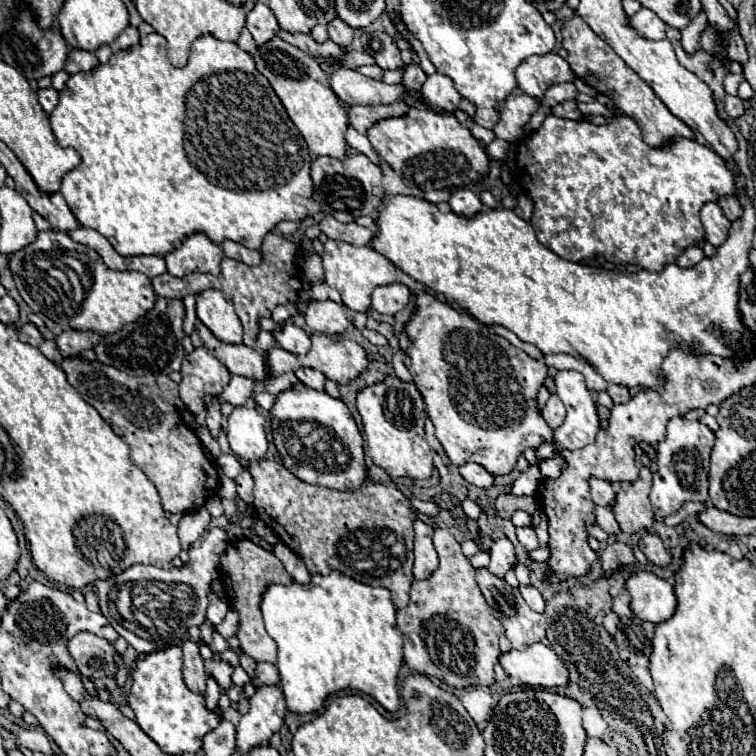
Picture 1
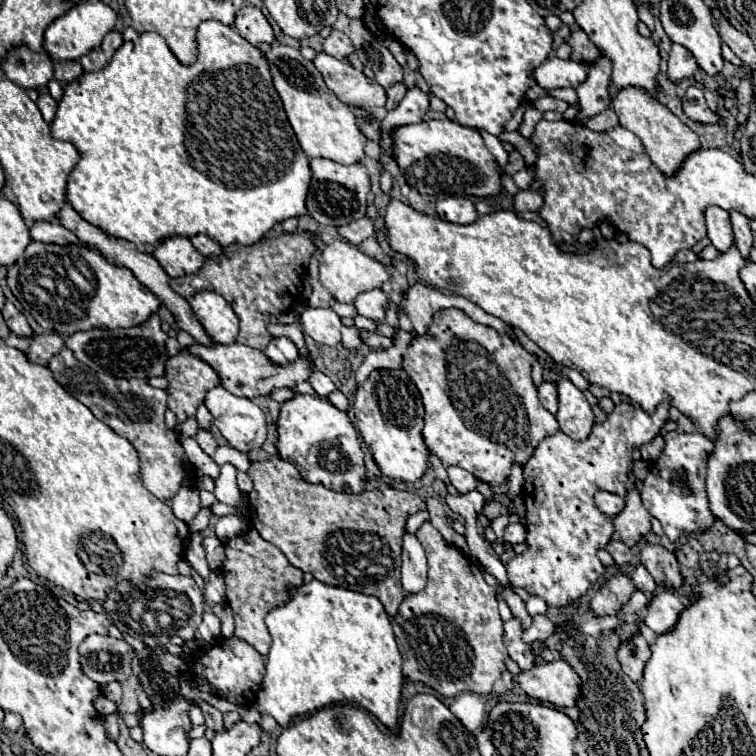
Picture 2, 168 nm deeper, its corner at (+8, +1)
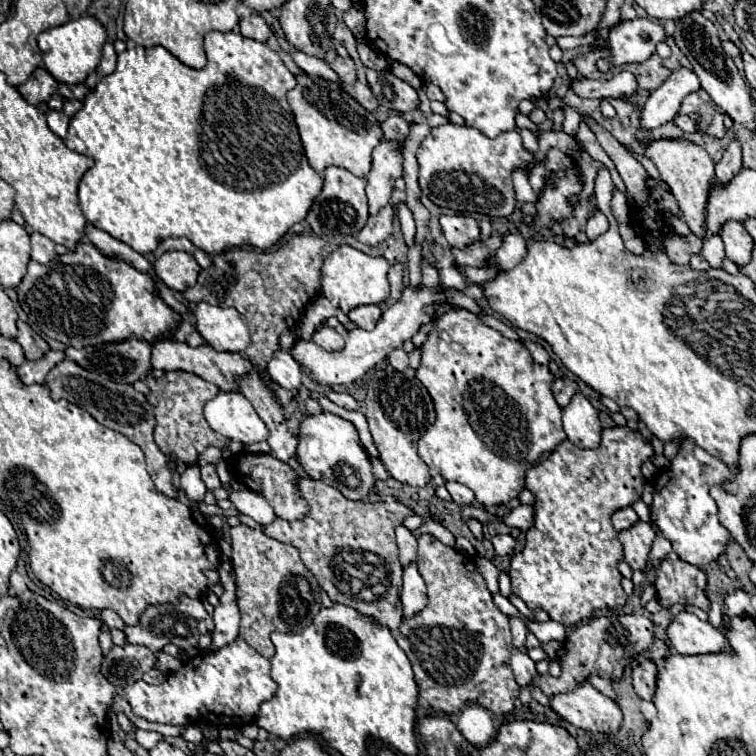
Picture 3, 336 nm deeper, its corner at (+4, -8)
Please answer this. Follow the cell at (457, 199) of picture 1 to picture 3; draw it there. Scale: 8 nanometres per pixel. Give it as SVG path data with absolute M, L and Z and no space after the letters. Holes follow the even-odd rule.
M441 216L443 234L453 248L467 248L479 242L479 224L471 216Z

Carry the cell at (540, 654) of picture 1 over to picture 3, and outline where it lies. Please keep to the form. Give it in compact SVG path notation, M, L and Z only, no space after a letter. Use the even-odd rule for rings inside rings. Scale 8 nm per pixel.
M583 682L573 692L553 696L551 706L567 722L587 732L599 732L607 736L617 734L623 722L619 704L595 690L589 682Z

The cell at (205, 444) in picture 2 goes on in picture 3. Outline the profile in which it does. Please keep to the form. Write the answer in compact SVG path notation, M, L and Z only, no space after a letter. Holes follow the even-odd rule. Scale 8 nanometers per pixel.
M207 464L207 466L201 468L201 480L209 490L221 488L221 482L219 482L219 476L217 476L217 470L215 470L213 464Z

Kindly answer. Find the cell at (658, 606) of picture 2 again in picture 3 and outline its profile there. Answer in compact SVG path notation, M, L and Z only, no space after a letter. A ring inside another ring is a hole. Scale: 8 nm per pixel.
M681 612L667 628L671 646L679 654L709 654L731 652L723 630L713 628L709 622L699 620L691 612Z

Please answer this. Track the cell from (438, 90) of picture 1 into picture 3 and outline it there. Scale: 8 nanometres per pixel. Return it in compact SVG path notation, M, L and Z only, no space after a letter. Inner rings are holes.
M381 142L373 150L373 166L367 176L367 198L369 198L369 214L377 214L383 206L389 204L395 180L401 178L401 146L389 146L389 142Z

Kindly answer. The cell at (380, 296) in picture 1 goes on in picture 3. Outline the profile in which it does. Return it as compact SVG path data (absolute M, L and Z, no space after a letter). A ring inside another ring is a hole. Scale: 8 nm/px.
M369 304L369 306L357 306L353 308L349 314L349 320L363 330L373 330L373 326L377 324L377 318L381 318L381 308L377 304Z

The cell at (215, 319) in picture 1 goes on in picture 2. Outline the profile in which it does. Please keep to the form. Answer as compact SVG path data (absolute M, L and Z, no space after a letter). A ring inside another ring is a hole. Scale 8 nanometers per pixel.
M213 291L195 293L189 299L191 309L197 315L197 321L205 327L207 335L221 345L231 345L239 333L239 319L233 313L231 305Z

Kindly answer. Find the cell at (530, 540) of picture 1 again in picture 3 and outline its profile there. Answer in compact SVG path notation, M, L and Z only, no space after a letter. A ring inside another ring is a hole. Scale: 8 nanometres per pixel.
M507 534L507 536L495 536L495 538L491 538L491 542L493 542L493 546L495 546L497 556L507 556L507 554L511 554L513 548L515 548L515 540L513 540L509 534Z

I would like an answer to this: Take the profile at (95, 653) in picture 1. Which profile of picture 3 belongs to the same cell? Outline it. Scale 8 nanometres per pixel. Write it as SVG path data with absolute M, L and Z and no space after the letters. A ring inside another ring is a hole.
M113 646L111 652L103 658L101 672L113 686L127 686L129 682L139 680L145 672L155 668L157 654L145 646Z

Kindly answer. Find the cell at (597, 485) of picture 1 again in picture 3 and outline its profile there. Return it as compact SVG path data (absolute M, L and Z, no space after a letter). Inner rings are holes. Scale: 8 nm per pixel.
M627 506L627 508L617 510L617 512L611 516L611 520L613 520L613 526L621 532L621 530L627 530L627 528L631 528L633 524L637 524L637 522L639 522L639 516L635 514L635 510L633 510L631 506Z

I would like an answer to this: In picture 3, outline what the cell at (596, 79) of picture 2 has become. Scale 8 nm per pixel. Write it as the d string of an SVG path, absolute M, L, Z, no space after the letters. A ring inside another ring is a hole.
M651 18L621 20L611 28L611 58L599 60L599 70L607 72L613 64L645 62L655 54L655 46L665 40L665 28Z

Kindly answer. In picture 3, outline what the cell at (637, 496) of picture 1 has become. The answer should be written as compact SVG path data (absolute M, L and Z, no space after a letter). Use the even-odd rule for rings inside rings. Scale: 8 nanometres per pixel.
M637 522L629 530L619 532L619 540L625 548L625 560L633 570L645 570L647 556L651 552L651 544L655 540L655 532L647 522Z

